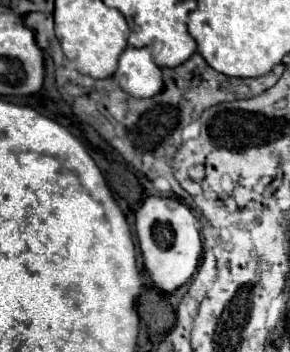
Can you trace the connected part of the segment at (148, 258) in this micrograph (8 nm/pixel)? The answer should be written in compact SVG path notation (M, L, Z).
M148 197L136 211L136 235L140 241L144 267L160 291L172 293L184 285L198 269L202 257L202 241L198 219L174 197Z

